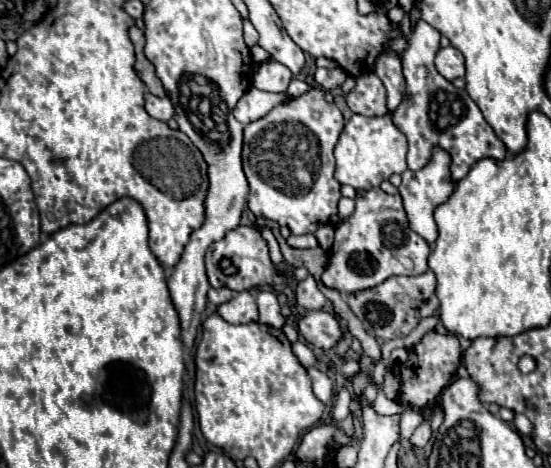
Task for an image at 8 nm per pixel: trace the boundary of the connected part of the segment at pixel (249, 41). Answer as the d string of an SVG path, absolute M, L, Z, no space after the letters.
M249 19L243 20L243 37L246 45L251 48L257 45L259 35Z

